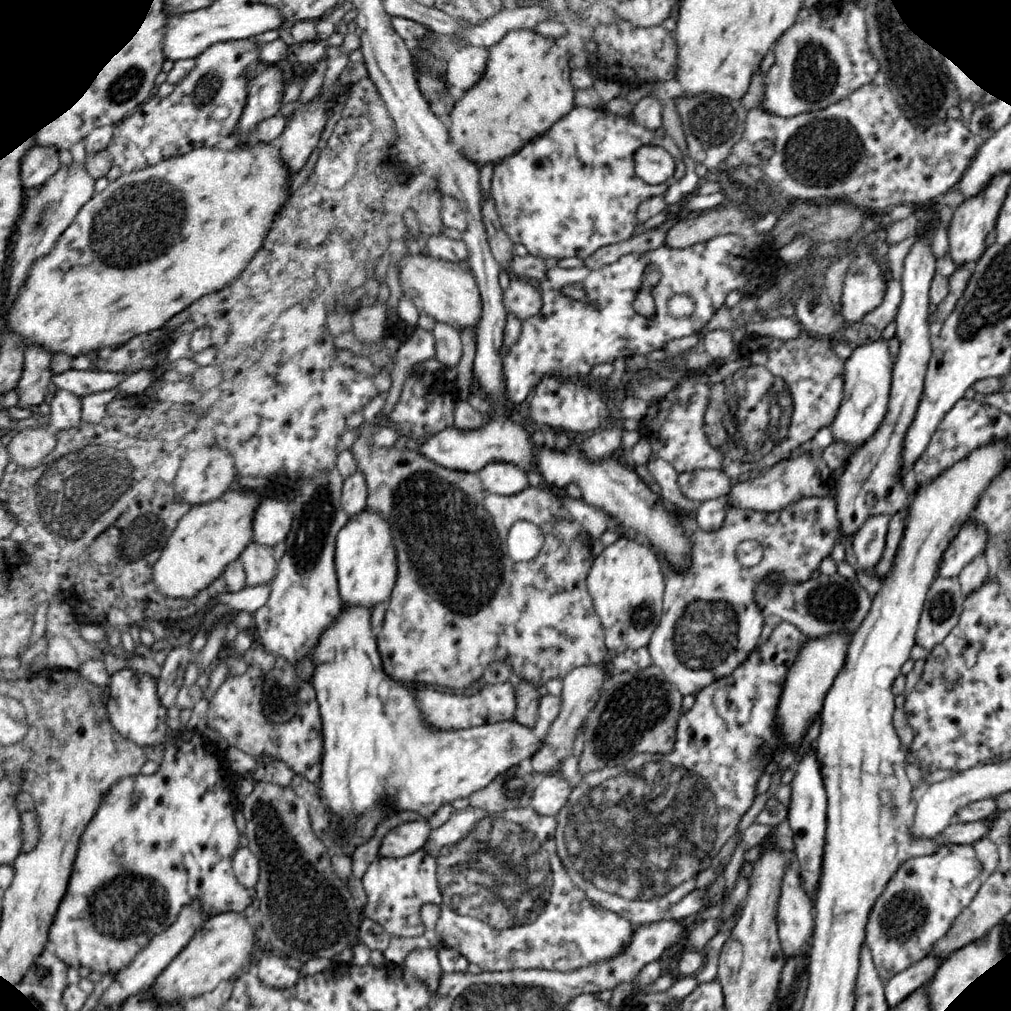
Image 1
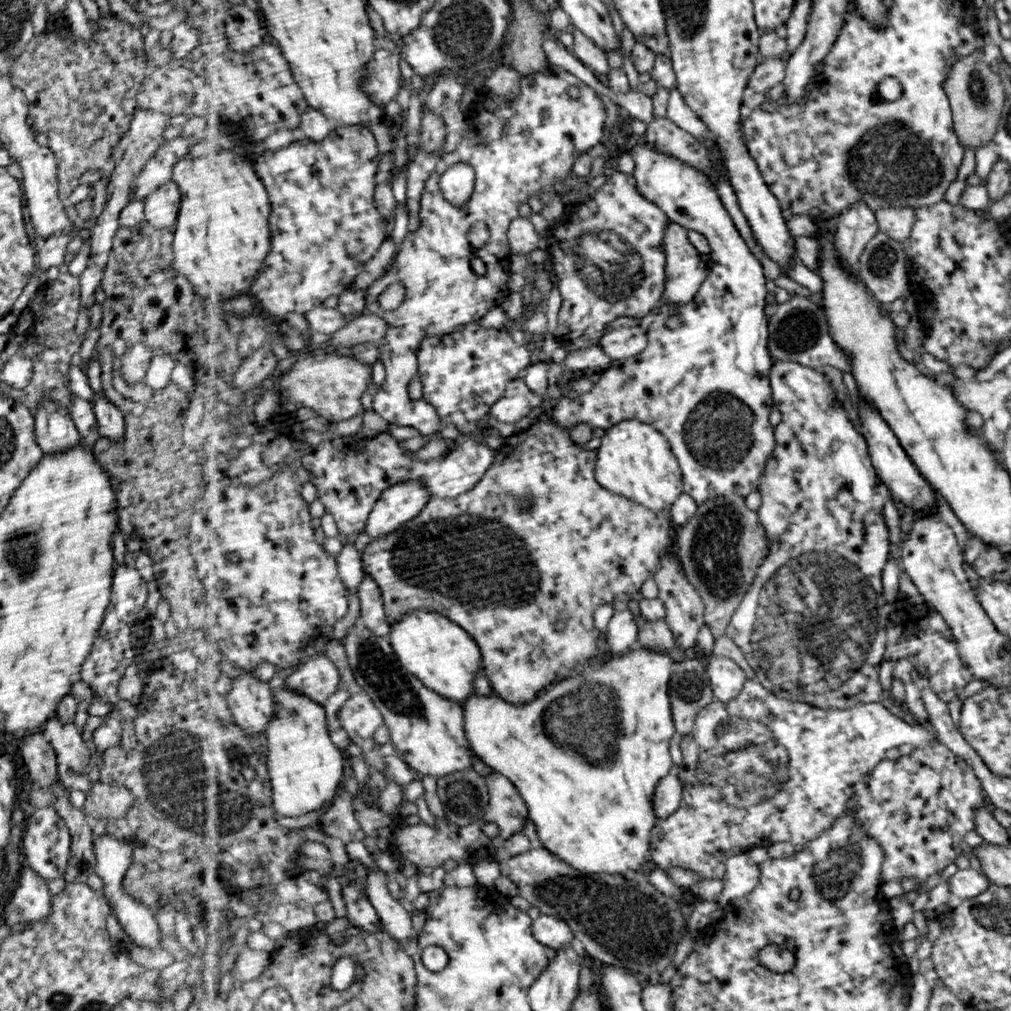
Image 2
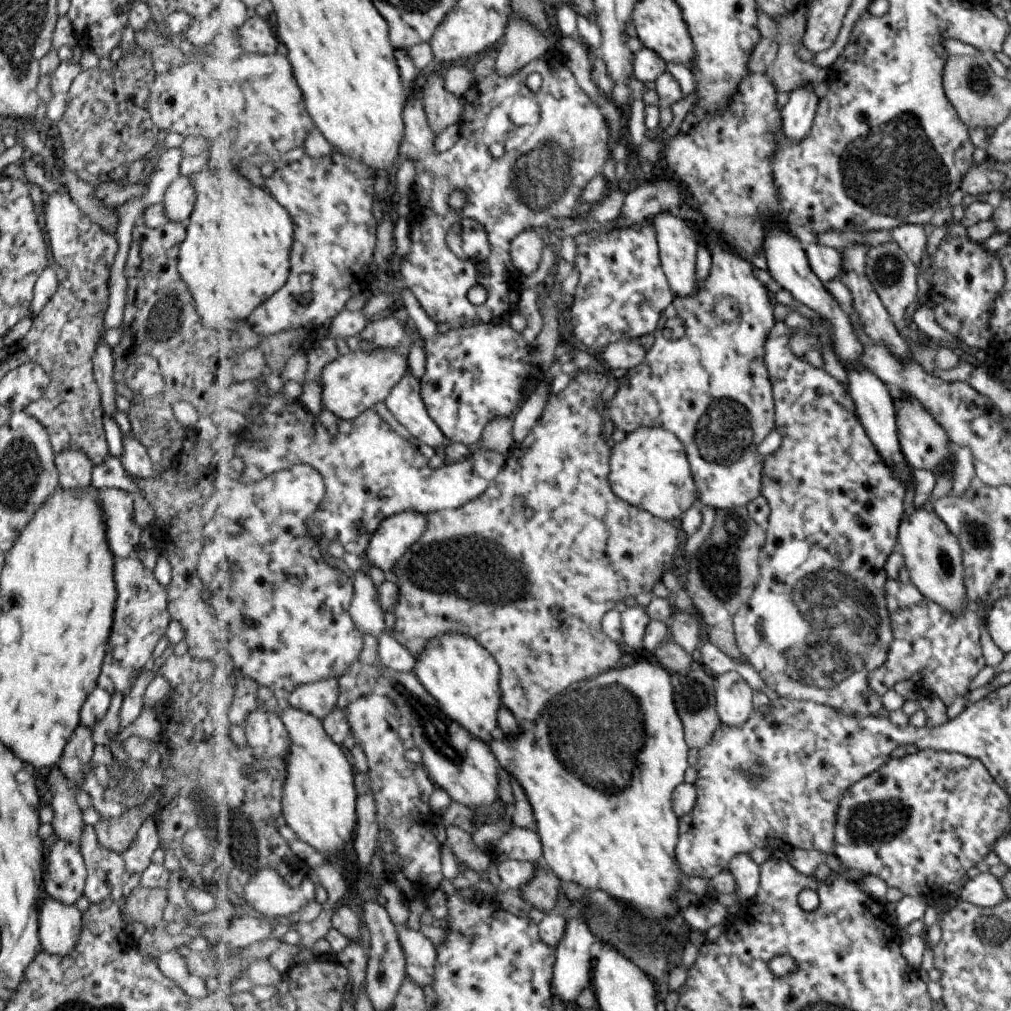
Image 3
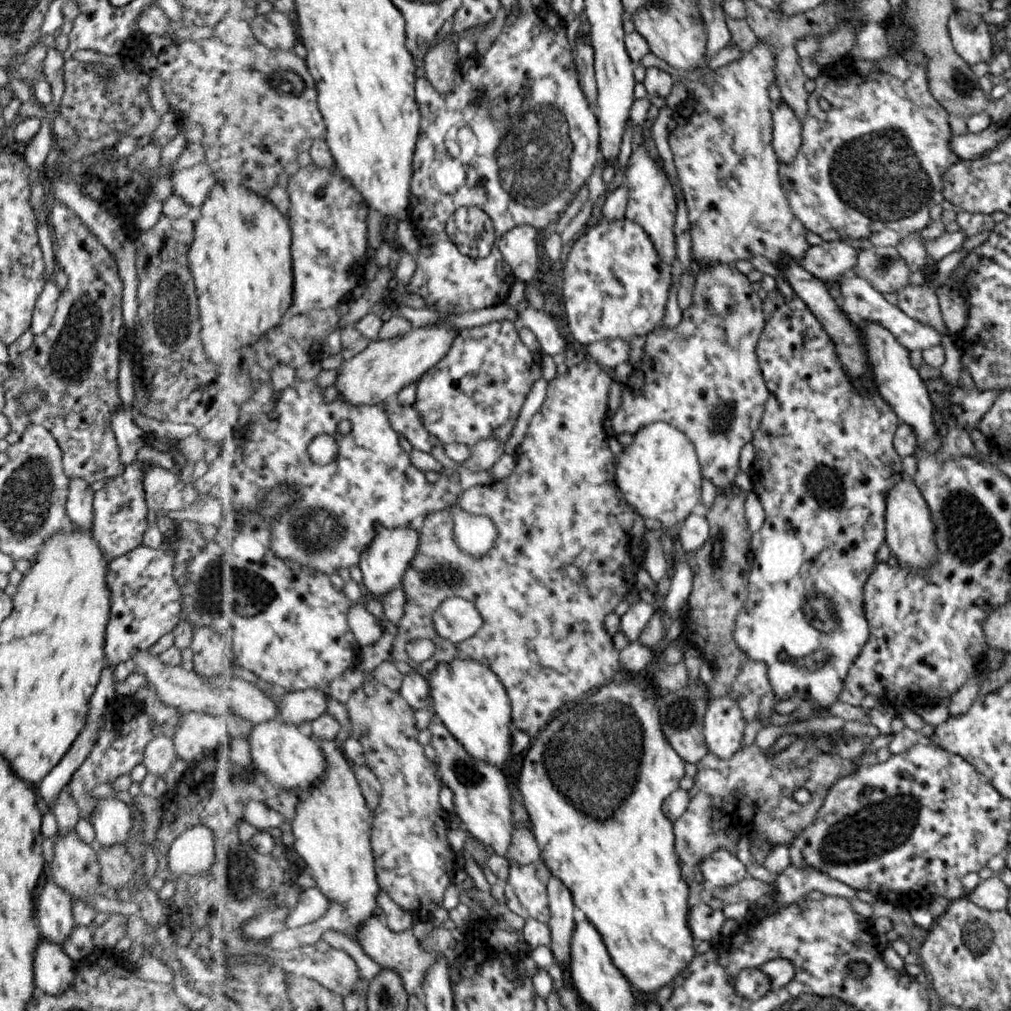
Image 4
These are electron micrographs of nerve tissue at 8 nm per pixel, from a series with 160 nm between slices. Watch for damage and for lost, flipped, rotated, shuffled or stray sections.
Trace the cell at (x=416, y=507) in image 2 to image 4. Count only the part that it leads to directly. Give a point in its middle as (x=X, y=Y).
(x=384, y=564)

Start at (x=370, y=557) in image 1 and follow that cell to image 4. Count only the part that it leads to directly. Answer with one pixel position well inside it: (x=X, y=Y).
(x=474, y=703)

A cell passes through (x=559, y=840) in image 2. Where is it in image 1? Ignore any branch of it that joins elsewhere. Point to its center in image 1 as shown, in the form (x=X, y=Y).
(x=376, y=747)

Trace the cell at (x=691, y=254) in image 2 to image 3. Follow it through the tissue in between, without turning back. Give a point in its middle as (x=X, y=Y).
(x=679, y=247)

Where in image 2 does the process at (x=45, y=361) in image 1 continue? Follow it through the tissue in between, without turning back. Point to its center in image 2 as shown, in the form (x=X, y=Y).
(x=72, y=755)

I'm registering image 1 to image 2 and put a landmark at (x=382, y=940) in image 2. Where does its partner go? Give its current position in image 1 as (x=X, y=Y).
(x=123, y=742)

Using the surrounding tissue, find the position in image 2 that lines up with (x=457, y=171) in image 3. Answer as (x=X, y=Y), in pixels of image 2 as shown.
(x=445, y=163)

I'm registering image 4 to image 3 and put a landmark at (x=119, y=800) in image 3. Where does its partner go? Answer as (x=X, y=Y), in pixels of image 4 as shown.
(x=111, y=803)

